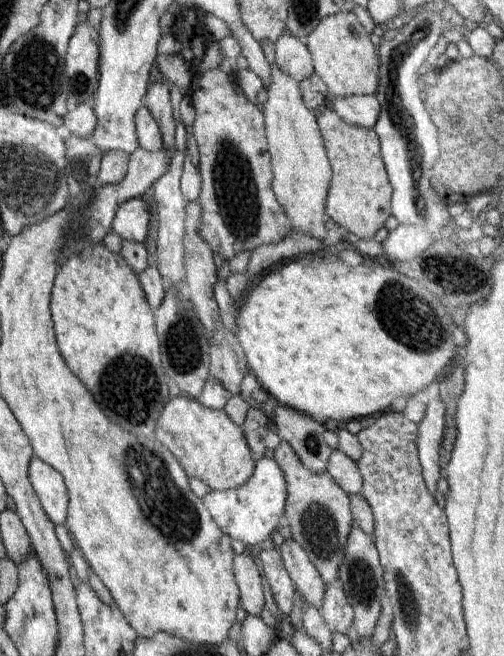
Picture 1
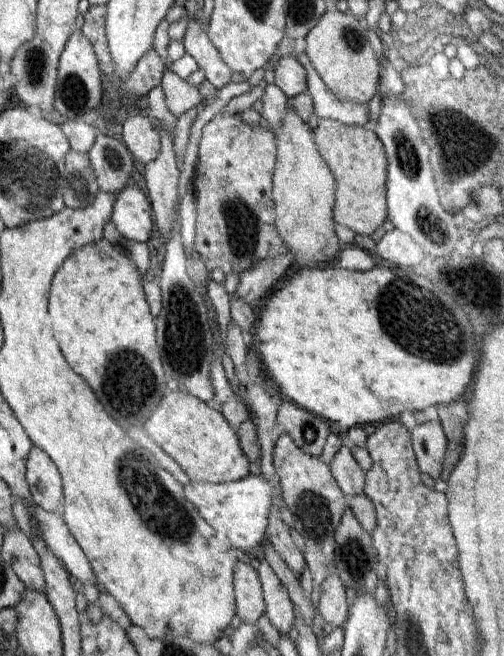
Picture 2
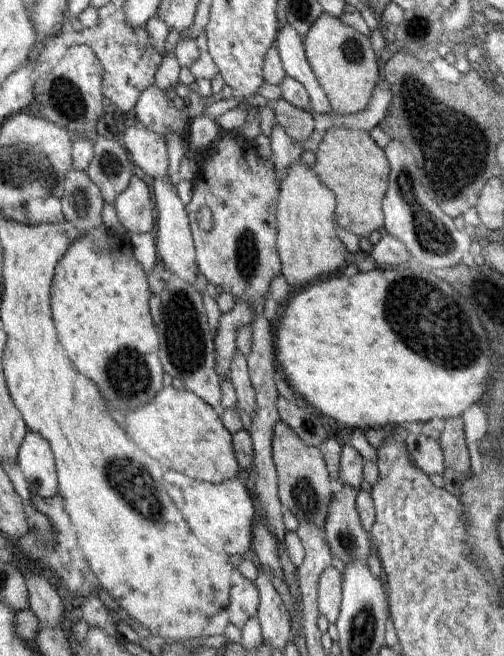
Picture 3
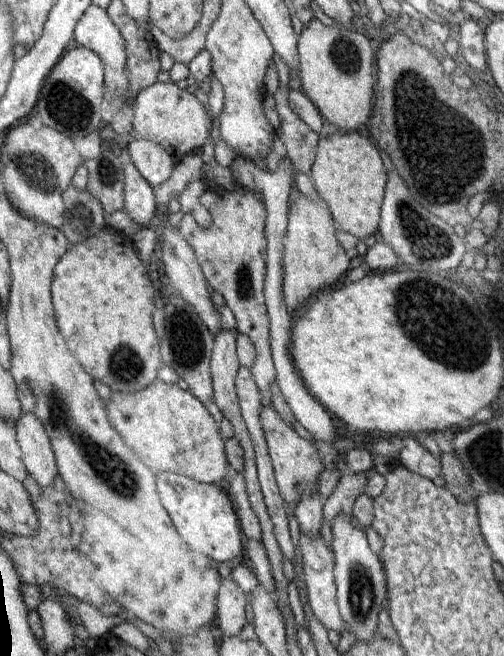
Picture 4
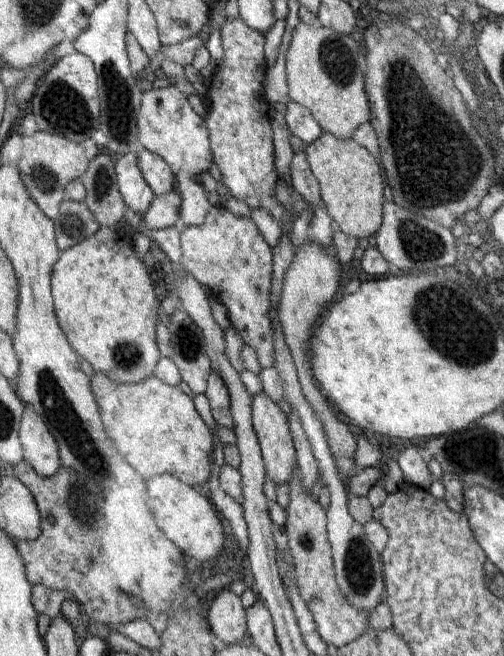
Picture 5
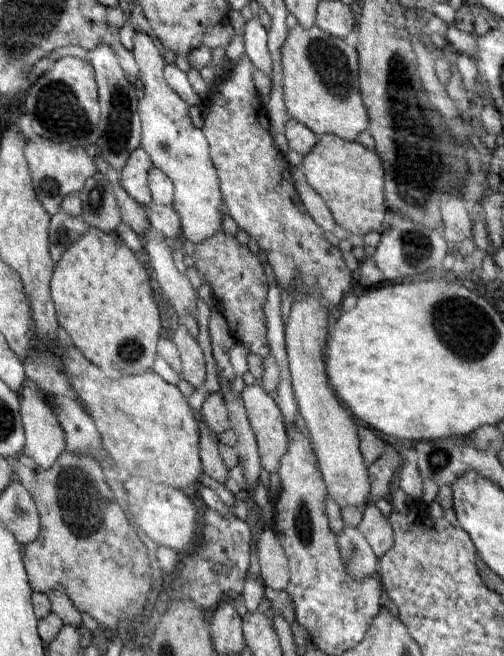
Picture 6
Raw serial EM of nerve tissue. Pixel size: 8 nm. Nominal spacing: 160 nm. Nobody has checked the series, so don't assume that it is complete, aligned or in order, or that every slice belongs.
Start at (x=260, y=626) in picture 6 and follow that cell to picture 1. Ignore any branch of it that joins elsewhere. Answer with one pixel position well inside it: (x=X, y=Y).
(x=281, y=585)

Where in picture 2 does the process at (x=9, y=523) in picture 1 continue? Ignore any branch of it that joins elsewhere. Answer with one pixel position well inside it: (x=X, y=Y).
(x=16, y=549)

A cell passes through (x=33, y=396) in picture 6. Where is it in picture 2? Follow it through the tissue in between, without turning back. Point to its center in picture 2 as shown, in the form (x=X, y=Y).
(x=43, y=478)

